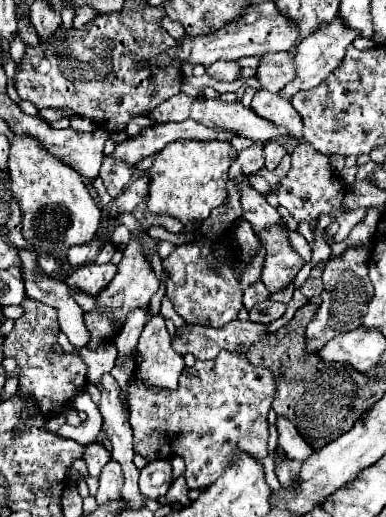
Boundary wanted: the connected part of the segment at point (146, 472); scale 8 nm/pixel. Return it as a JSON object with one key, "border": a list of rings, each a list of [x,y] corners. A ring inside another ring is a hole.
{"border":[[[155,460],[149,462],[143,470],[141,470],[141,478],[139,478],[139,490],[143,490],[143,494],[147,498],[161,498],[167,494],[167,490],[171,488],[171,462],[169,460]]]}

